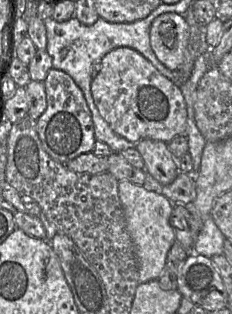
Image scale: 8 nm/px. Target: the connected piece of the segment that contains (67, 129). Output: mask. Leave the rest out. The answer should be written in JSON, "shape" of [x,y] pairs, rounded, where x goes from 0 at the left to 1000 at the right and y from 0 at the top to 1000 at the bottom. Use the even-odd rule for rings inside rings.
{"shape":[[[233,217],[211,223],[185,261],[203,338],[155,392],[190,478],[259,519],[289,519],[349,490],[397,484],[414,452],[405,398],[353,287],[289,232]]]}

